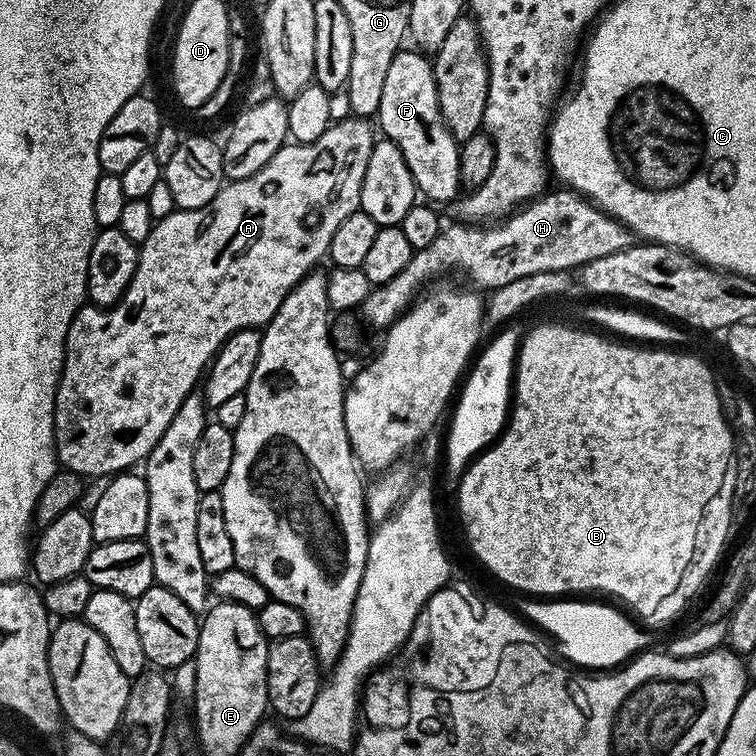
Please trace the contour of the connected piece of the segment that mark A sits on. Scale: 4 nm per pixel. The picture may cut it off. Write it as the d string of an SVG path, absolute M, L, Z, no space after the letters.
M349 118L330 125L326 134L322 134L322 138L318 138L312 144L285 143L284 147L274 154L274 158L270 158L270 162L266 162L266 166L258 170L258 174L250 174L250 178L225 183L220 193L206 206L177 210L166 218L155 221L150 234L143 244L139 245L140 257L134 270L134 278L130 278L128 288L120 301L111 308L101 308L91 302L80 307L74 314L70 330L66 334L64 369L60 371L60 385L56 388L54 410L56 459L67 471L77 472L81 478L89 478L88 476L111 478L147 460L150 450L158 446L158 438L166 434L170 418L178 414L178 406L182 406L182 402L201 383L213 356L219 352L228 338L243 328L263 329L265 324L271 322L278 306L282 306L282 298L286 298L286 294L290 294L293 286L319 265L316 263L320 259L328 256L328 247L334 238L334 230L338 230L343 220L360 207L362 178L366 174L366 162L370 162L374 143L372 128L368 124L371 123L364 118Z

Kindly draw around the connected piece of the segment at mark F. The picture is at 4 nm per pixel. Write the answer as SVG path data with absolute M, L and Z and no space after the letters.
M419 50L411 51L397 52L394 62L390 62L390 71L382 85L382 106L378 113L380 128L384 131L381 133L396 143L398 150L402 150L402 158L406 158L406 166L410 166L410 174L421 197L432 202L452 202L462 192L460 144L452 137L442 118L432 60Z

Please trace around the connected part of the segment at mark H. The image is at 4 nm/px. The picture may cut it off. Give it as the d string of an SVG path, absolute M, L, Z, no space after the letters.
M545 191L499 222L487 226L477 226L472 222L452 222L449 228L448 225L441 227L438 238L434 238L430 246L413 251L402 274L394 274L390 282L369 291L368 297L358 309L363 323L367 327L369 324L372 328L387 330L417 299L421 291L420 284L451 268L461 272L469 280L469 285L480 290L495 290L530 274L579 270L585 264L594 262L594 258L606 258L606 254L618 254L632 247L634 233L621 220L615 220L579 192L552 191Z

